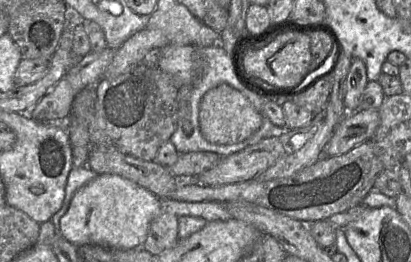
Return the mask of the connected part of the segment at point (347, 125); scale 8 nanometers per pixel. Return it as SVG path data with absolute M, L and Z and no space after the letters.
M377 109L357 110L347 115L337 125L323 151L333 157L347 153L355 146L373 137L380 122Z

